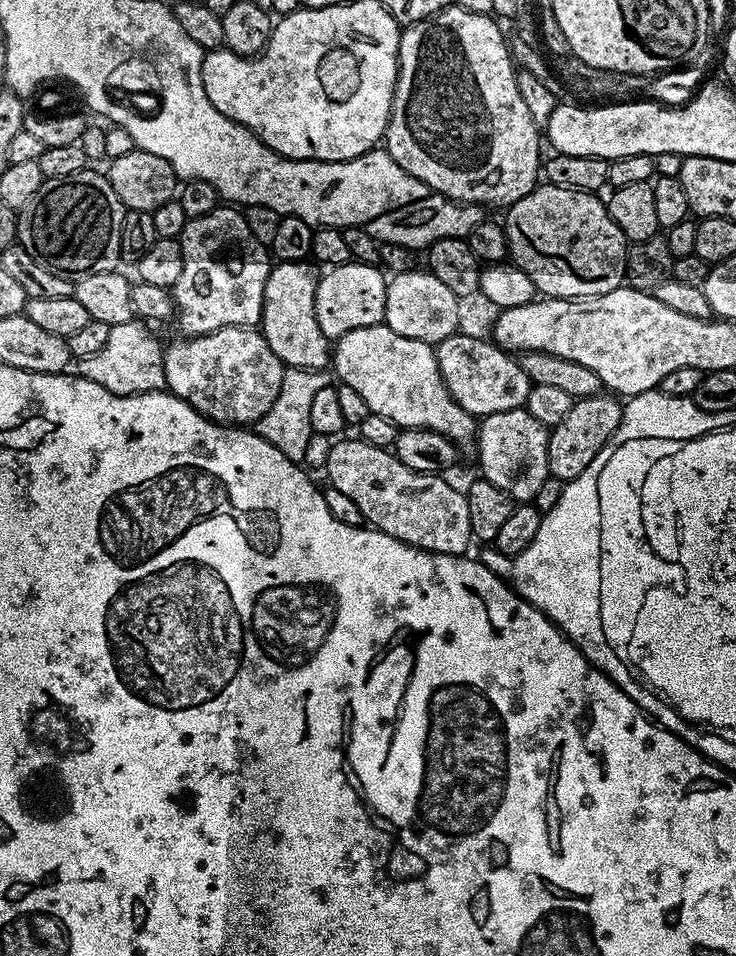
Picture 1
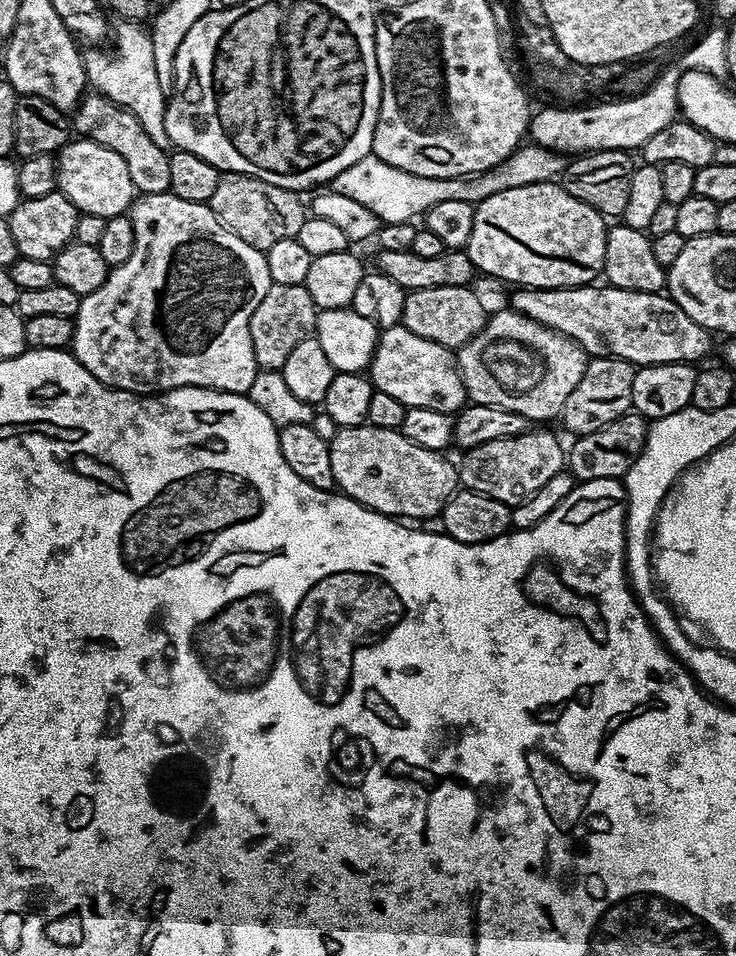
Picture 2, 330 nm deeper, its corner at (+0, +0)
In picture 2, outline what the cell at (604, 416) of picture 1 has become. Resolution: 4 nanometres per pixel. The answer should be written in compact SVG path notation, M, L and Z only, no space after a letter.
M597 356L585 363L582 378L578 382L578 386L574 386L574 390L570 390L570 398L566 398L562 413L562 421L564 420L565 426L572 431L573 437L585 436L594 430L602 430L602 426L606 426L606 422L614 422L614 418L633 411L632 391L634 390L636 370L637 365L626 362L617 356Z

